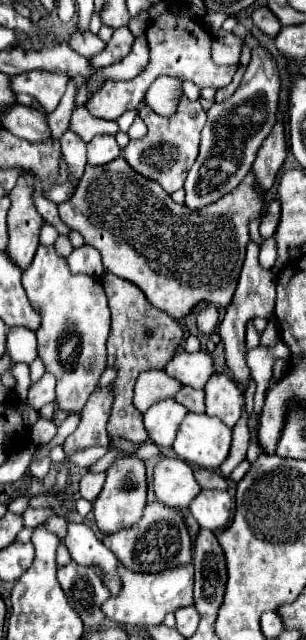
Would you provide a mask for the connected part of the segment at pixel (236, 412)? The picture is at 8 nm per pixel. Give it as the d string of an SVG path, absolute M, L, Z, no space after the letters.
M215 373L205 385L205 395L207 415L221 419L227 427L235 427L245 407L245 395L239 385L229 375Z

